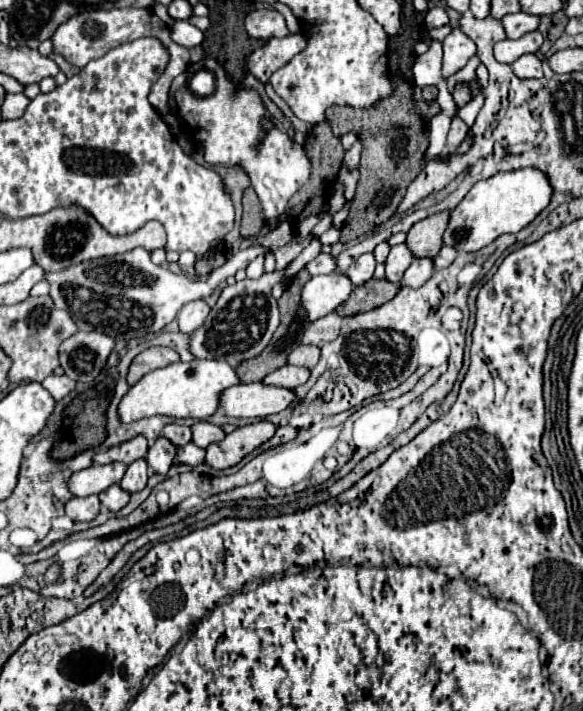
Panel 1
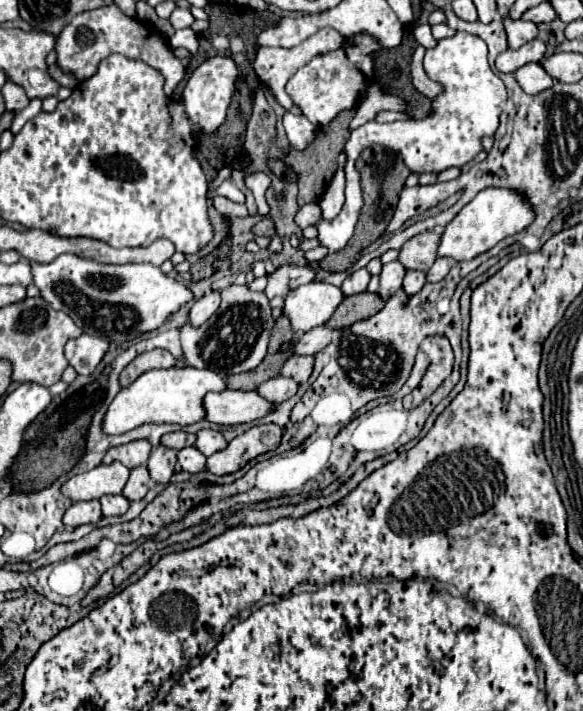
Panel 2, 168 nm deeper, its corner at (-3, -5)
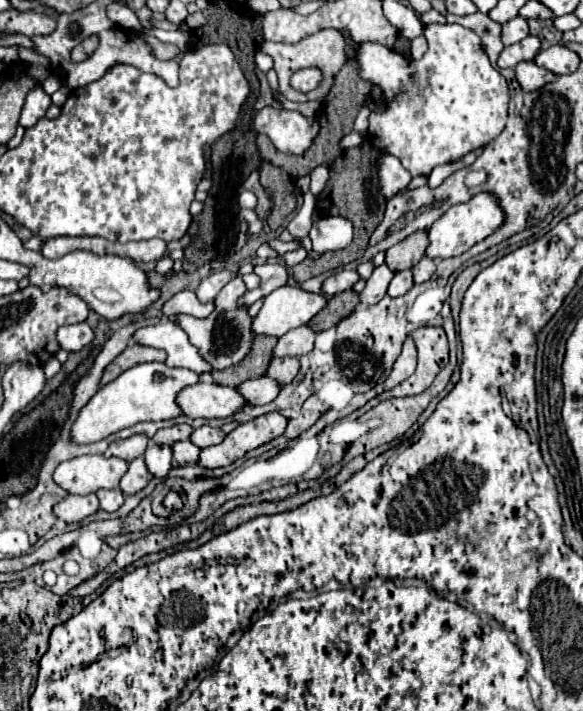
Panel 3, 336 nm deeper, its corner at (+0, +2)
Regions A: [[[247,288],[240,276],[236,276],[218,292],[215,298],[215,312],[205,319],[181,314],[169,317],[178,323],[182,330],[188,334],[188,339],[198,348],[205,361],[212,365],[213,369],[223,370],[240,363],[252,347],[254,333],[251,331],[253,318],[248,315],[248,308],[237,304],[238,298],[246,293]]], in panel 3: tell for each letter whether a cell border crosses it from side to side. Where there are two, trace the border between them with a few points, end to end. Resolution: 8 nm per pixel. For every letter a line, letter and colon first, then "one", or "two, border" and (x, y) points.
A: one

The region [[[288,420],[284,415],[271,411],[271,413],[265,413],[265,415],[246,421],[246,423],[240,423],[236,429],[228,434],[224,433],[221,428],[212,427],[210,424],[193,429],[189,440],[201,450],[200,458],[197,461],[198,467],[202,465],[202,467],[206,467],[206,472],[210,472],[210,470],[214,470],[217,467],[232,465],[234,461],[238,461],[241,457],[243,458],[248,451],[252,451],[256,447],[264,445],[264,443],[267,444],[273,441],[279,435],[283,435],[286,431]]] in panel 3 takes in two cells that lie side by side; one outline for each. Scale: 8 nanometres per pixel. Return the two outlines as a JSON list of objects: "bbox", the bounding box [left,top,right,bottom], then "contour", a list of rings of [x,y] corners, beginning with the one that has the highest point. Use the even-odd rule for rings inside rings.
[{"bbox":[197,411,288,472],"contour":[[[276,411],[265,413],[240,423],[236,429],[228,433],[222,443],[201,450],[197,465],[206,467],[206,472],[217,467],[232,465],[234,461],[243,458],[248,451],[256,449],[283,435],[286,431],[288,420]]]},{"bbox":[189,425,226,450],"contour":[[[202,425],[201,427],[197,427],[197,429],[193,429],[192,434],[190,435],[189,440],[197,445],[200,450],[205,449],[205,447],[213,447],[214,445],[219,445],[224,441],[226,437],[226,433],[222,431],[222,429],[218,429],[216,427],[212,427],[212,425]]]}]

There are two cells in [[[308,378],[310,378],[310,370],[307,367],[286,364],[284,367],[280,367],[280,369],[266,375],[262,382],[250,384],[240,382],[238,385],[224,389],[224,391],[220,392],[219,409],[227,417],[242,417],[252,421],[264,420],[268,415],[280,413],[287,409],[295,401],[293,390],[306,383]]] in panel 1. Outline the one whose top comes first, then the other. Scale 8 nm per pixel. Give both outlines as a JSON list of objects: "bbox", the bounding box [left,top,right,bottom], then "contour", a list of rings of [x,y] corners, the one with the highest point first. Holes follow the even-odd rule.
[{"bbox":[261,364,310,390],"contour":[[[290,364],[272,371],[264,377],[261,383],[268,386],[283,387],[284,389],[294,390],[303,385],[310,378],[310,370],[307,367],[298,367]]]},{"bbox":[219,382,295,421],"contour":[[[240,382],[240,384],[228,387],[228,389],[224,389],[224,391],[220,392],[219,409],[222,410],[227,417],[242,417],[243,419],[257,421],[264,420],[268,415],[284,411],[284,409],[287,409],[294,401],[295,393],[293,390],[268,386],[261,382],[250,384]]]}]

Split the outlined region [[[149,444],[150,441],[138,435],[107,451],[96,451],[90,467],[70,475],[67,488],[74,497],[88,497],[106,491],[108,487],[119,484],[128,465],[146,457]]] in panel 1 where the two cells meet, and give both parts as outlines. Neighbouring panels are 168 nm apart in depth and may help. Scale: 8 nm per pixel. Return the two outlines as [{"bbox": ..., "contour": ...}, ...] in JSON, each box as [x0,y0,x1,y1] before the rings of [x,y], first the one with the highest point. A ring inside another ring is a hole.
[{"bbox":[93,435,150,465],"contour":[[[142,435],[133,437],[116,445],[107,451],[95,452],[93,454],[93,463],[99,463],[100,465],[106,465],[107,463],[125,463],[125,465],[131,465],[137,459],[146,457],[148,452],[150,441],[147,441]]]},{"bbox":[67,463,126,497],"contour":[[[93,463],[87,469],[75,471],[67,480],[67,488],[74,497],[88,497],[106,491],[108,487],[119,484],[126,473],[125,463]]]}]

